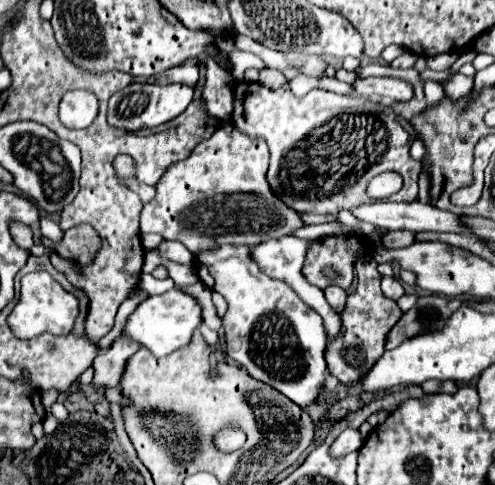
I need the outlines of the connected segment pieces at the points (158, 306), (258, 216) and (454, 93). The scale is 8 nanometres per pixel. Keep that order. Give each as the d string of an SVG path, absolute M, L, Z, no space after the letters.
M172 288L166 294L150 296L146 302L142 302L132 316L128 318L128 324L124 328L124 334L130 340L140 342L144 348L148 348L154 356L168 356L184 346L188 346L192 332L202 324L202 306L186 292Z
M226 124L226 126L220 126L208 140L204 140L186 160L182 162L176 162L172 164L166 174L162 176L162 180L158 182L156 186L156 198L148 204L144 204L142 208L142 214L140 214L140 232L156 232L160 236L164 236L164 240L176 240L176 242L182 242L192 254L198 254L198 252L204 252L204 250L212 250L220 244L246 244L246 246L252 246L252 244L260 244L264 240L272 240L272 238L280 238L280 236L290 236L294 234L298 228L304 226L302 222L302 216L288 208L270 188L268 180L266 180L266 172L268 172L268 146L264 144L264 140L256 140L256 138L248 138L248 134L240 132L234 124Z
M456 74L454 78L450 78L444 86L444 92L452 102L464 100L470 94L470 90L472 90L472 78L462 76L462 74Z

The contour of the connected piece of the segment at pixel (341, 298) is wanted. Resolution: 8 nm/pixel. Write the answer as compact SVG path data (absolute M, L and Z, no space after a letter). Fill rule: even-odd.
M328 286L328 288L324 290L324 296L326 296L328 304L330 304L336 312L340 312L340 310L344 308L344 304L346 304L346 290L342 290L340 286Z

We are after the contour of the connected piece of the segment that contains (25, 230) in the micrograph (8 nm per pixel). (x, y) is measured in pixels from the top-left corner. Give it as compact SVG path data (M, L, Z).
M12 222L12 224L10 224L10 234L12 234L14 242L16 242L20 248L24 248L24 250L30 250L30 246L34 244L34 240L32 240L32 232L30 232L30 226L26 226L26 224Z

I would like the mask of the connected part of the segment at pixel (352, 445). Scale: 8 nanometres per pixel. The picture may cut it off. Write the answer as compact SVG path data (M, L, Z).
M346 428L330 446L332 456L344 456L348 452L354 452L362 446L362 434L358 428Z

